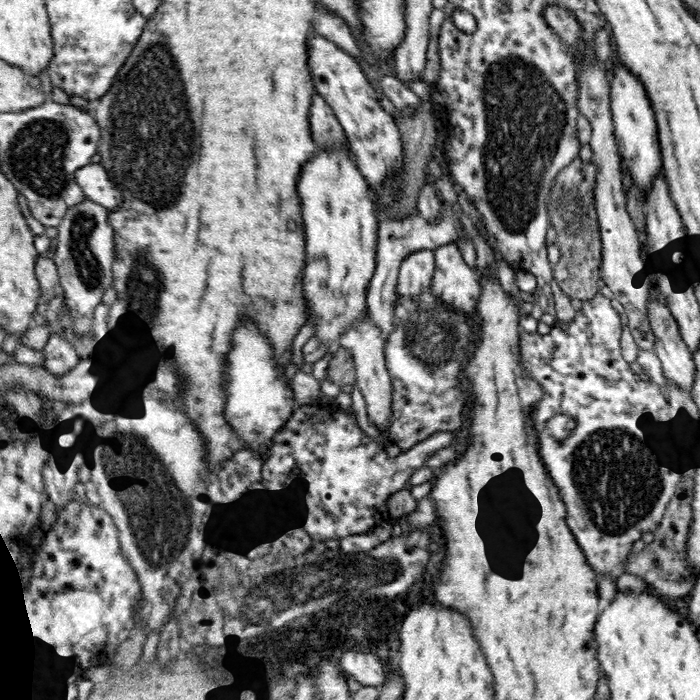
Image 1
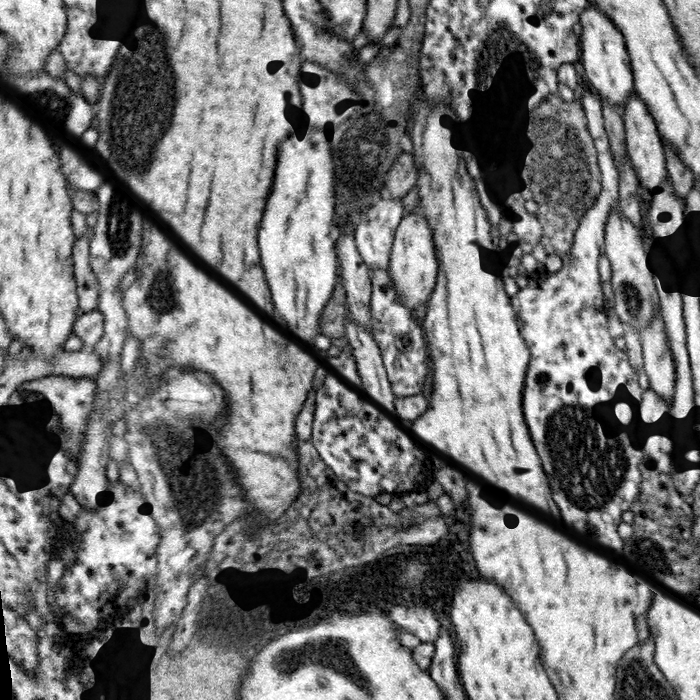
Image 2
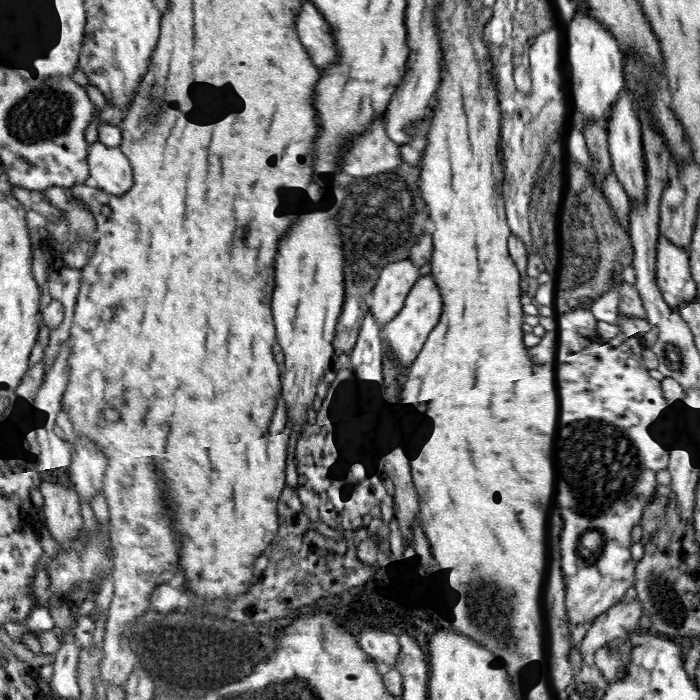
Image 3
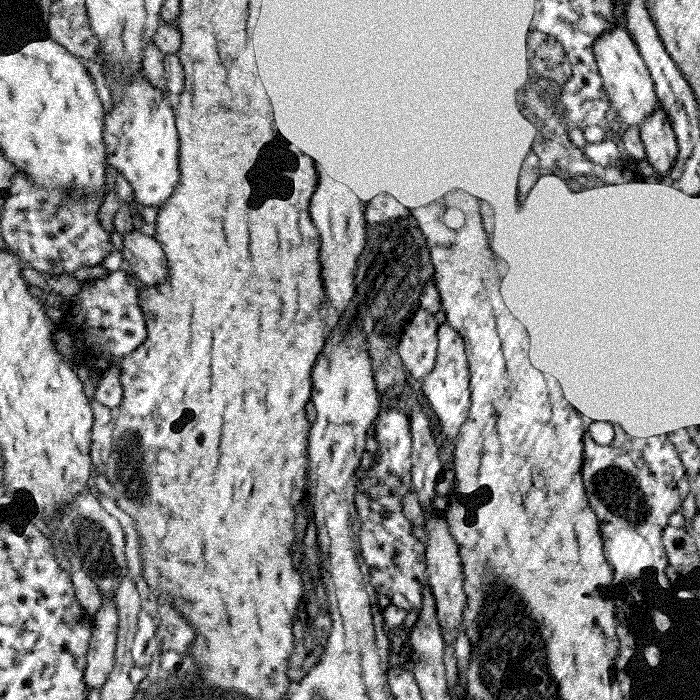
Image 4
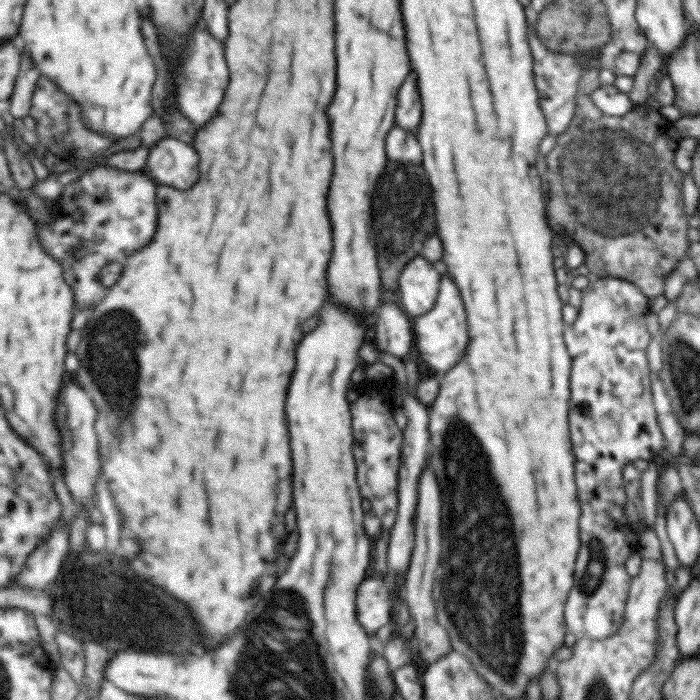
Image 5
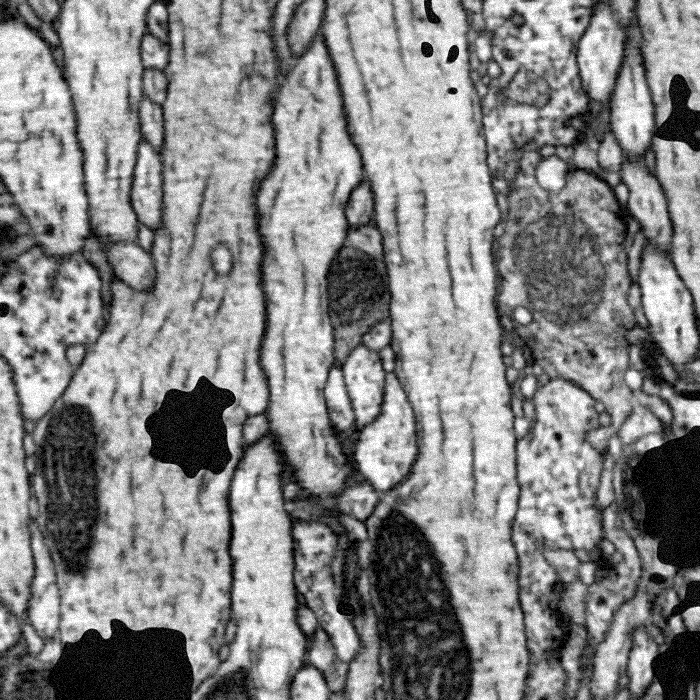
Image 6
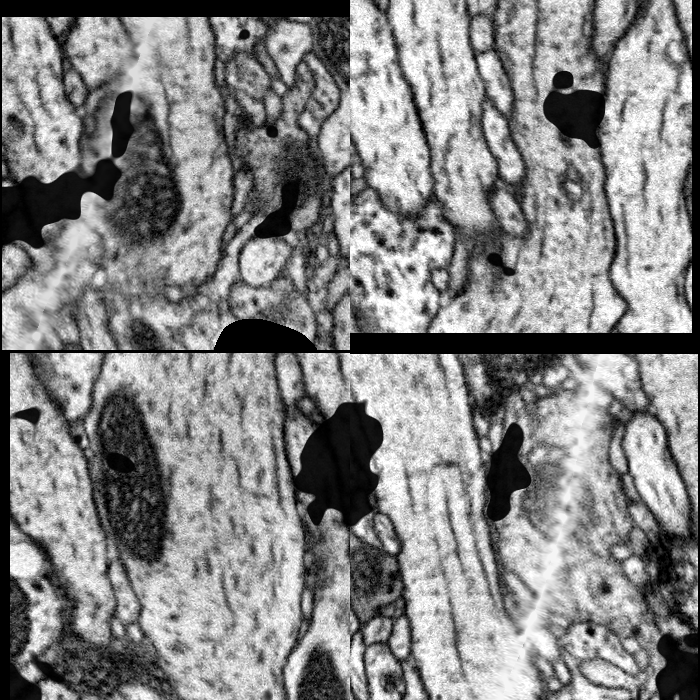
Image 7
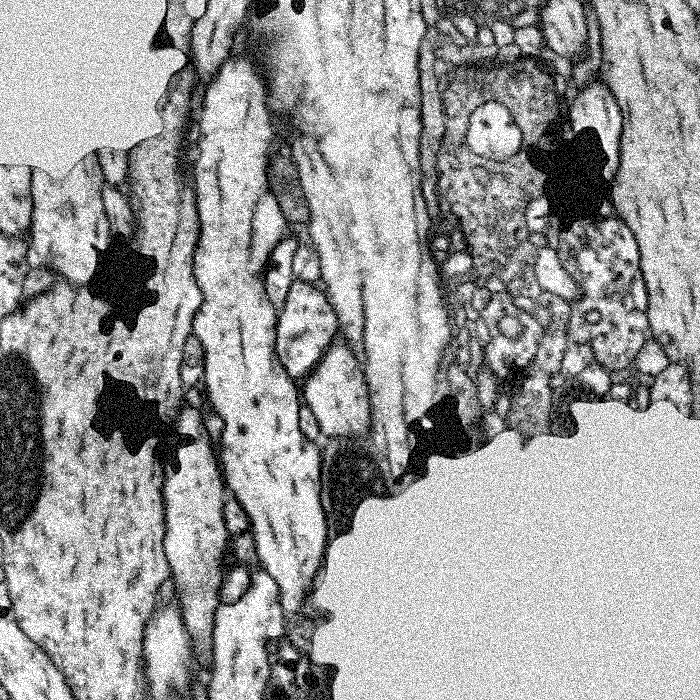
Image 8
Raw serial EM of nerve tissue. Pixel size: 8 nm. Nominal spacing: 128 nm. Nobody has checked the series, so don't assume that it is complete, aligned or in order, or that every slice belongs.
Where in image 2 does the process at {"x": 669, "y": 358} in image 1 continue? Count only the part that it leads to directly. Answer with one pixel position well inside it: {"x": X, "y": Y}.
{"x": 658, "y": 365}

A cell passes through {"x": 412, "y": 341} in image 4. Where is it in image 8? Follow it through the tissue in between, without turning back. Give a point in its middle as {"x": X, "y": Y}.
{"x": 309, "y": 325}

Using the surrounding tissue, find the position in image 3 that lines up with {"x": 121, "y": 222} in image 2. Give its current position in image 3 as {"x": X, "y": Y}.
{"x": 80, "y": 225}

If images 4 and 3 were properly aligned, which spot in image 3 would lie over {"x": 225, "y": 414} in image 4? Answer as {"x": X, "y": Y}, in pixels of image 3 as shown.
{"x": 183, "y": 347}

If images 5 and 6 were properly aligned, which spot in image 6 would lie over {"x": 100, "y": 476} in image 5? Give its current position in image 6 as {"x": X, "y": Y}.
{"x": 54, "y": 575}

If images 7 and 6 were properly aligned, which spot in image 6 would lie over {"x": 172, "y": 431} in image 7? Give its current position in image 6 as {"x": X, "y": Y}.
{"x": 122, "y": 471}

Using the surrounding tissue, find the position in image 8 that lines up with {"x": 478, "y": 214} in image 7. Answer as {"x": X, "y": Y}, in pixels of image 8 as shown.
{"x": 73, "y": 195}

